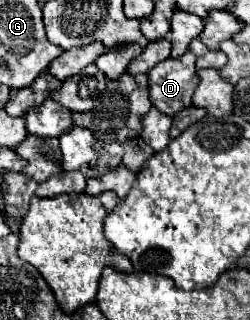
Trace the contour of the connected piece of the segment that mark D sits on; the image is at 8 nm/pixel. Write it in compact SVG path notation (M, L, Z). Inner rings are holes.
M186 51L178 59L166 59L148 71L150 101L164 115L176 115L192 105L192 93L198 85L196 59Z

